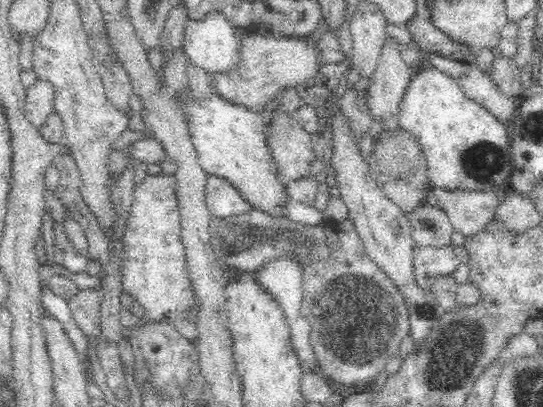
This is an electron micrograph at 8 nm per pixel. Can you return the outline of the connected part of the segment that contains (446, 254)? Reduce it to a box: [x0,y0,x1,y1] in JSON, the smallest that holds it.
[411,242,459,292]

